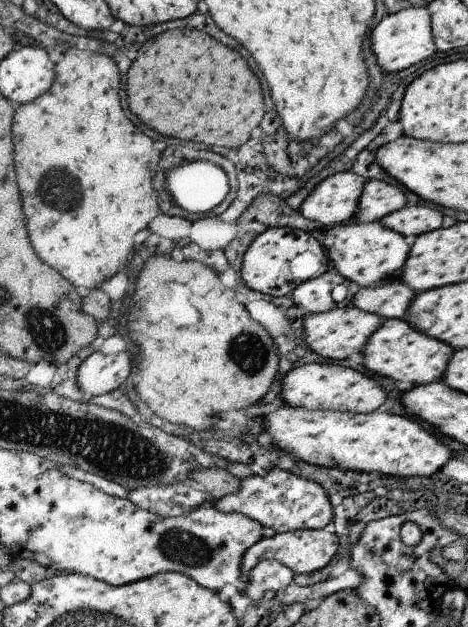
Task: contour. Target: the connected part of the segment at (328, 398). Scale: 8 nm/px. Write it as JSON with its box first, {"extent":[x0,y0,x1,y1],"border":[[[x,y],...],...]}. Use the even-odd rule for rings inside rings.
{"extent":[282,362,384,413],"border":[[[332,362],[310,363],[294,367],[286,373],[282,388],[283,402],[291,407],[304,407],[310,410],[346,411],[351,413],[371,413],[384,404],[384,390],[368,376]]]}

